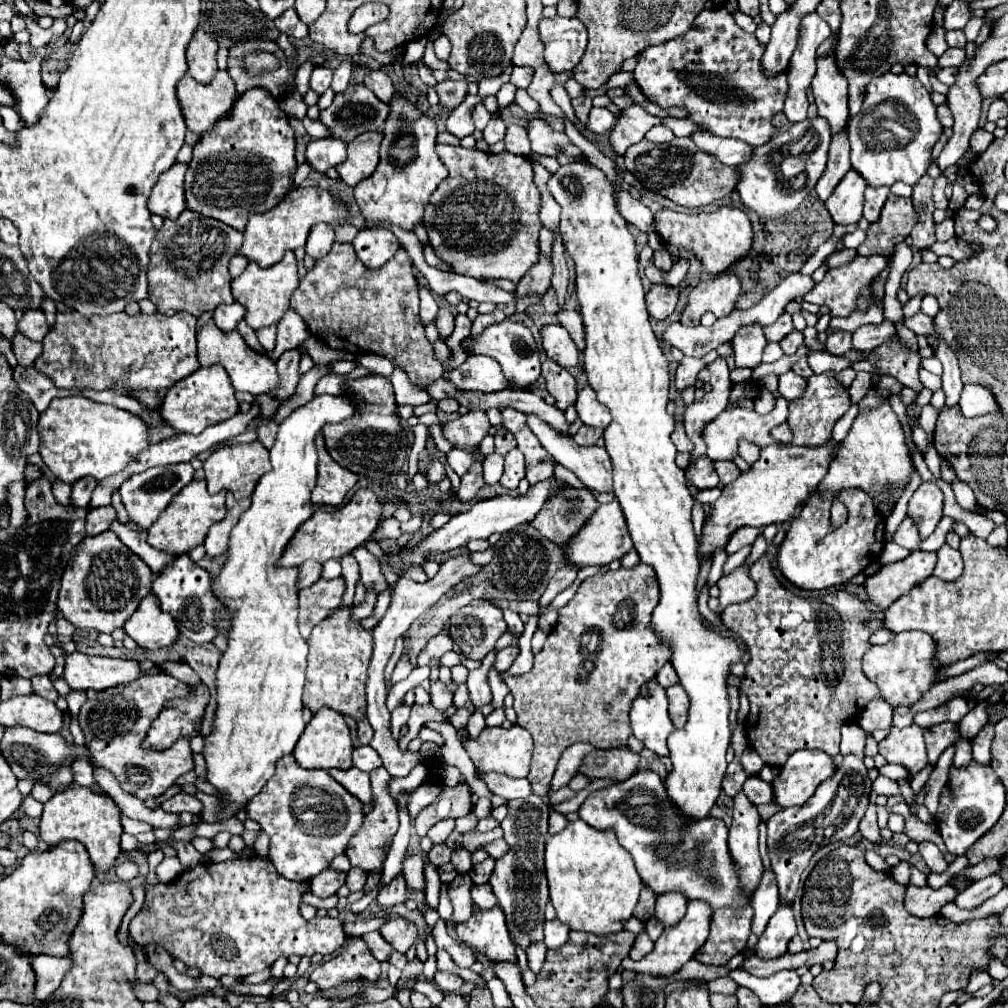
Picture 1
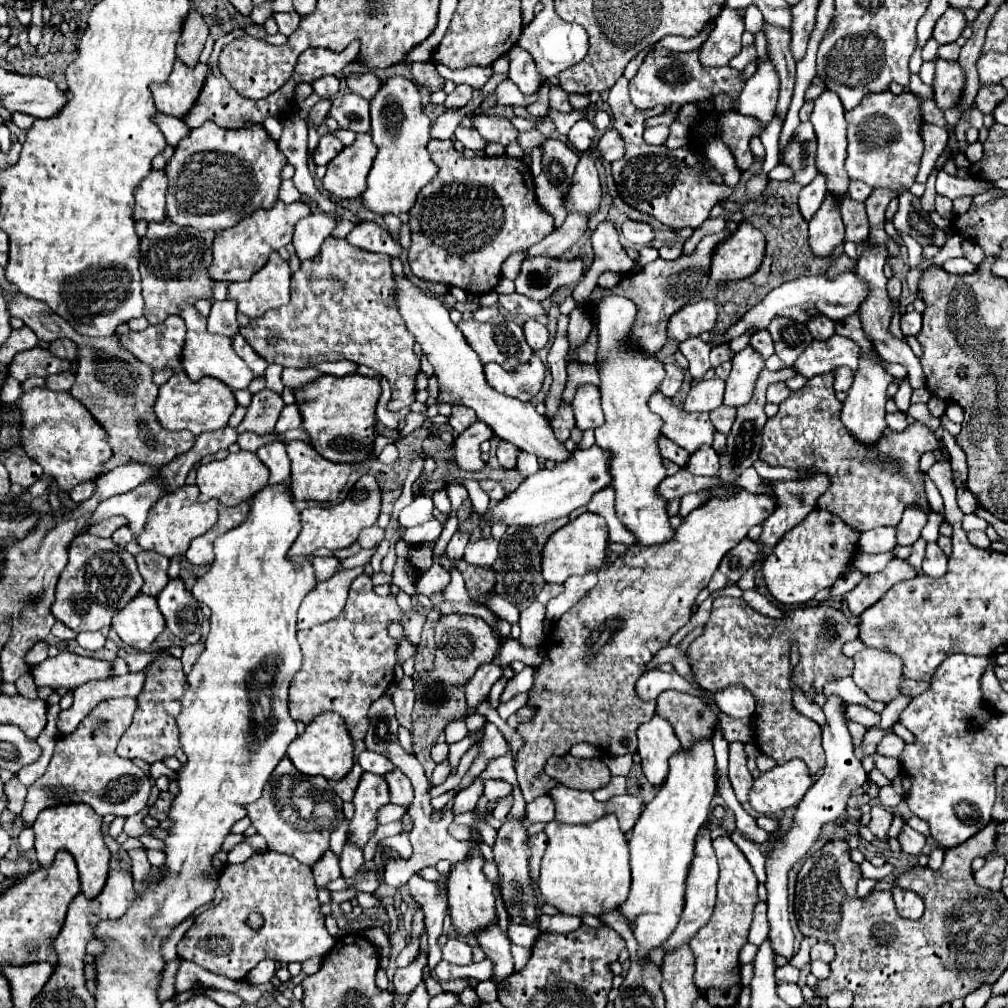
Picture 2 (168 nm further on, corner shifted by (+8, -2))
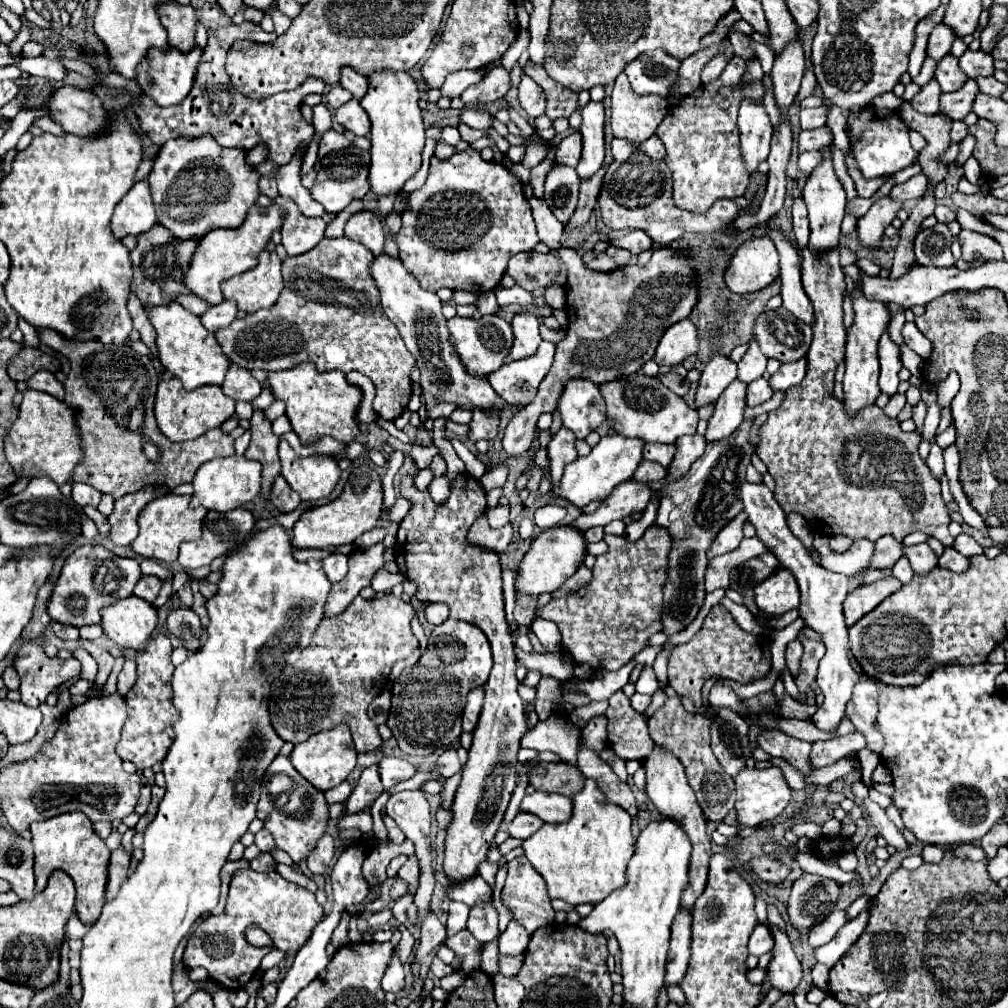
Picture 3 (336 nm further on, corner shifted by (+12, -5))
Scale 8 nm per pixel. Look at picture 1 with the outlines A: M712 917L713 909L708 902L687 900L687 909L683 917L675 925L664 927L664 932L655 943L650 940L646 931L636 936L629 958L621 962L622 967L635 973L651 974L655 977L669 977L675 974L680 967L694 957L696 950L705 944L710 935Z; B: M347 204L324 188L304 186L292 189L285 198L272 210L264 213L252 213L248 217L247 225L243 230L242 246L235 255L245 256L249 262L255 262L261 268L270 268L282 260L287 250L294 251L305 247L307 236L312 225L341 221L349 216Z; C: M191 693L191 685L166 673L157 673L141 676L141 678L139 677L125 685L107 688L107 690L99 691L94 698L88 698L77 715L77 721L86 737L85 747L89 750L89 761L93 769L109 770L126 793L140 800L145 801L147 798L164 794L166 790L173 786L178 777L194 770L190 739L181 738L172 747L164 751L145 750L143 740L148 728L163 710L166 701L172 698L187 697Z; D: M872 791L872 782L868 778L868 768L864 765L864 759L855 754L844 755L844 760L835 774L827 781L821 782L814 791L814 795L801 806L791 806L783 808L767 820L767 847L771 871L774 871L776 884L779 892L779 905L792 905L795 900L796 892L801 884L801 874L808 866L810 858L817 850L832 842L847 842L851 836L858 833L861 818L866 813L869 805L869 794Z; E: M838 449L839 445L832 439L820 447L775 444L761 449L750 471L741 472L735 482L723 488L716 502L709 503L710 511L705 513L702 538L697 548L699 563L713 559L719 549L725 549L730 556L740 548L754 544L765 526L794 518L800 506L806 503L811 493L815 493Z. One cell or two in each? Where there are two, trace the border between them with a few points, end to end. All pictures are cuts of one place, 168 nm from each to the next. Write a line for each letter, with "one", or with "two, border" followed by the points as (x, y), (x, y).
A: two, border (655, 943), (651, 950), (639, 959), (629, 958)
B: one
C: one
D: one
E: two, border (761, 530), (753, 526), (742, 526), (731, 535), (725, 548)

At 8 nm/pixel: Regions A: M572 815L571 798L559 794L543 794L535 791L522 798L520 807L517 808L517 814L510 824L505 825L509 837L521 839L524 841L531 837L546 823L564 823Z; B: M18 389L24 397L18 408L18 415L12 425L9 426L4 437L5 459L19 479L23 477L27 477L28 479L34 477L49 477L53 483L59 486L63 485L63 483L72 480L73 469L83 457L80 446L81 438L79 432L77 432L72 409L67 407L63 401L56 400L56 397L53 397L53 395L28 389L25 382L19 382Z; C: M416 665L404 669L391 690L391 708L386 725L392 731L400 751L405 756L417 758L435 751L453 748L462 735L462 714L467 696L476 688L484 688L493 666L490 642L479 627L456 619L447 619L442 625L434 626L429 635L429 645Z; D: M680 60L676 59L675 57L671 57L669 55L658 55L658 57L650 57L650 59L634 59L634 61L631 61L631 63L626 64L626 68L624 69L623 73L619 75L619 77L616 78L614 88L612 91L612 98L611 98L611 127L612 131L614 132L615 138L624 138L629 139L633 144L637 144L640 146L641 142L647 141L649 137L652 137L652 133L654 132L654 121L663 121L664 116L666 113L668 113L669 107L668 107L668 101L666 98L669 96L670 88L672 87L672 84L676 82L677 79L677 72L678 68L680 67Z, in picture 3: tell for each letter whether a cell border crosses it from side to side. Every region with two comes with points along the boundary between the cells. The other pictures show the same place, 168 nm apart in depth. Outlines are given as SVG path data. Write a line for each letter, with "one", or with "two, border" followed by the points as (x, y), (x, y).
A: two, border (517, 812), (534, 814), (542, 822)
B: one
C: one
D: two, border (624, 72), (629, 85), (636, 93), (660, 94), (665, 98)

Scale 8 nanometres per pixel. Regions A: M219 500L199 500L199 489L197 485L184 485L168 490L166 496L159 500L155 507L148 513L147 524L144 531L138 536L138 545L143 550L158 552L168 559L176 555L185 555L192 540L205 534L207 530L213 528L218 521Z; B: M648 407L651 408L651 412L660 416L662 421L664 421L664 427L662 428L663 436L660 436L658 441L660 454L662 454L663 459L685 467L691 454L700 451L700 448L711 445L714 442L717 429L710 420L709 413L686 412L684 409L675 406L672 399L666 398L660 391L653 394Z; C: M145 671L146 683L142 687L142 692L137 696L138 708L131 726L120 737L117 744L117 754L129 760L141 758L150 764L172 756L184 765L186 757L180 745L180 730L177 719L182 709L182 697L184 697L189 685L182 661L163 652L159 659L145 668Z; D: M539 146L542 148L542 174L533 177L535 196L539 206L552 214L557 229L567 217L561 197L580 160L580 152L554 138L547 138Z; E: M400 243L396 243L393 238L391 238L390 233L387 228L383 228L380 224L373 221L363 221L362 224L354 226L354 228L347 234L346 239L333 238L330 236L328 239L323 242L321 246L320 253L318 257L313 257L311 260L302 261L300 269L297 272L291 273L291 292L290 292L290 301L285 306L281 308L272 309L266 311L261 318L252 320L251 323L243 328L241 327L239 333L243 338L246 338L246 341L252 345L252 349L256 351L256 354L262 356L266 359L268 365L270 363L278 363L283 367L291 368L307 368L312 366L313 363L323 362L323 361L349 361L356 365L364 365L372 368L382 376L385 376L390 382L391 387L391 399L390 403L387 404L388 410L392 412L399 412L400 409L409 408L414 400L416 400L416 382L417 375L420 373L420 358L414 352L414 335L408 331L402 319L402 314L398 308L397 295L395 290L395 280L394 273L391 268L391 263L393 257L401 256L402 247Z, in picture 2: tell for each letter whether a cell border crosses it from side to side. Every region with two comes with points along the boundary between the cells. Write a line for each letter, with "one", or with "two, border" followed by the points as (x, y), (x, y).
A: one
B: two, border (663, 435), (675, 441), (690, 455)
C: one
D: one
E: two, border (344, 239), (355, 247), (366, 251), (388, 253), (392, 257)

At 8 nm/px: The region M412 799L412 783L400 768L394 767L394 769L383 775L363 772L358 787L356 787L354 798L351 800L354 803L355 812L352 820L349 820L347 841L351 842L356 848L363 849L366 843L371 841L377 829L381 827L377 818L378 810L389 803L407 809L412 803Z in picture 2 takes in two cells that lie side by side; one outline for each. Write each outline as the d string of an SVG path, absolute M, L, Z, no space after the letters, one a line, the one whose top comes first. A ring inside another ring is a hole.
M394 767L387 774L383 774L383 780L388 783L390 803L407 809L412 803L413 787L409 778L398 767Z
M363 772L351 802L355 812L349 820L347 841L363 849L381 827L378 810L390 803L388 783L383 780L383 775Z

